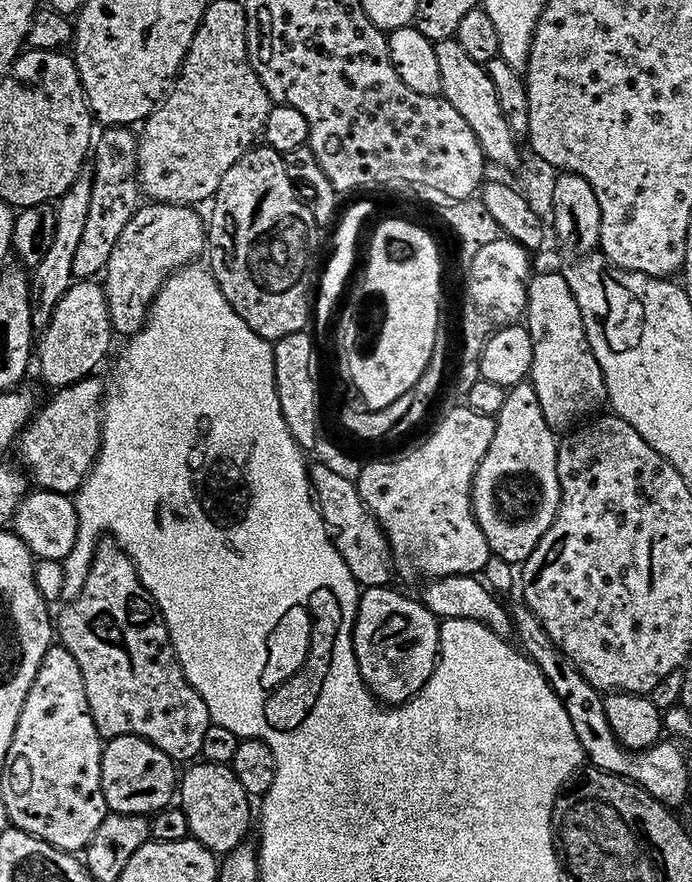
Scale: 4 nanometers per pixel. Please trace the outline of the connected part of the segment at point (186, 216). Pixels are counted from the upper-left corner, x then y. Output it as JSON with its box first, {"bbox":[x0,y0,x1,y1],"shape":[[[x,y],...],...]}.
{"bbox":[106,203,206,329],"shape":[[[149,203],[149,208],[141,207],[128,224],[128,228],[122,234],[113,250],[113,256],[109,259],[106,269],[106,289],[109,298],[109,306],[112,308],[112,323],[117,329],[124,328],[128,324],[128,311],[143,313],[151,305],[155,295],[164,287],[164,281],[173,272],[191,265],[195,256],[204,252],[204,240],[206,244],[206,224],[200,221],[199,211],[188,206],[178,204]]]}

